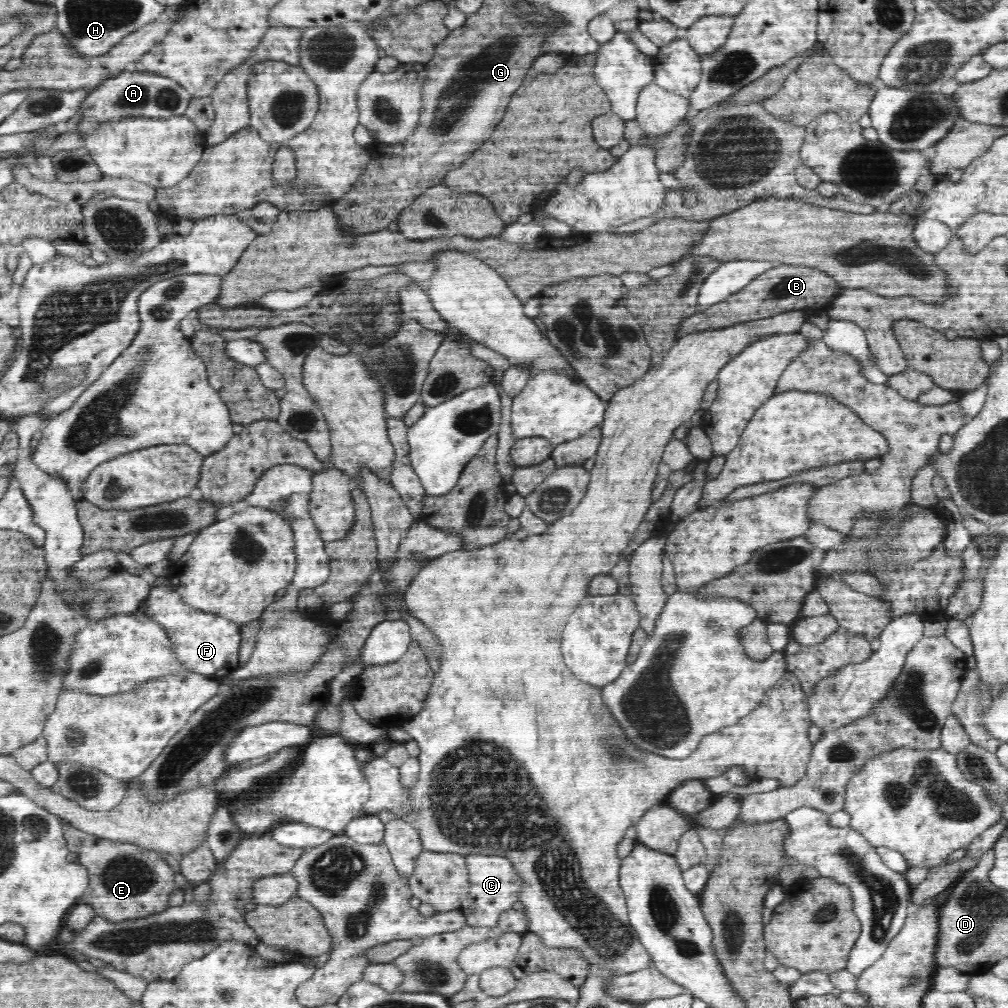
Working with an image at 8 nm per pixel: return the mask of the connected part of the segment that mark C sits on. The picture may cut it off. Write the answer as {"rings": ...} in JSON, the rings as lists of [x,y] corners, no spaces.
{"rings":[[[479,852],[467,855],[465,863],[467,864],[470,887],[468,898],[462,901],[460,910],[464,913],[467,924],[473,927],[492,928],[498,926],[499,916],[505,910],[512,909],[512,904],[519,900],[519,892],[524,886],[522,879],[514,870],[508,856]]]}

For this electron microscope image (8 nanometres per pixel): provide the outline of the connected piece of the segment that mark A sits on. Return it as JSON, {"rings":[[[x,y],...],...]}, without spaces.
{"rings":[[[124,70],[115,77],[109,77],[100,85],[91,88],[86,100],[78,106],[78,110],[81,110],[81,118],[78,122],[77,132],[80,136],[84,136],[100,123],[105,123],[106,121],[115,123],[126,117],[170,118],[171,116],[182,116],[185,114],[192,97],[180,83],[166,76],[151,72]]]}

